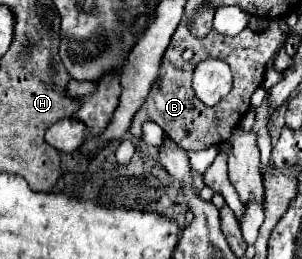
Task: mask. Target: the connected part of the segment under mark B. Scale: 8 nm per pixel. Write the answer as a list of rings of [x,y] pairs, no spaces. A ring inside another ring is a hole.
[[[280,18],[272,20],[270,28],[266,32],[254,32],[254,30],[246,28],[246,30],[242,30],[236,36],[224,36],[224,34],[220,34],[220,32],[216,32],[212,28],[208,36],[196,38],[196,36],[192,36],[188,32],[186,22],[182,20],[178,24],[176,32],[172,34],[168,50],[162,56],[162,66],[160,66],[160,72],[158,72],[158,80],[154,82],[154,86],[152,86],[148,98],[144,100],[144,104],[140,106],[138,114],[132,118],[130,134],[132,136],[140,136],[142,124],[150,120],[150,122],[156,122],[172,138],[172,142],[176,142],[184,150],[204,150],[208,146],[218,146],[218,144],[226,142],[228,136],[230,136],[230,130],[234,128],[234,124],[250,108],[250,96],[264,80],[266,62],[276,52],[276,48],[280,44],[284,44],[286,36],[284,36],[284,32],[280,30],[278,24],[280,24]],[[186,48],[194,50],[194,58],[190,62],[182,60],[182,52]],[[206,58],[224,60],[232,68],[232,76],[234,76],[234,86],[232,86],[230,94],[224,96],[220,100],[220,104],[216,104],[212,108],[204,106],[194,96],[194,90],[190,86],[194,66],[198,62],[206,60]]]

